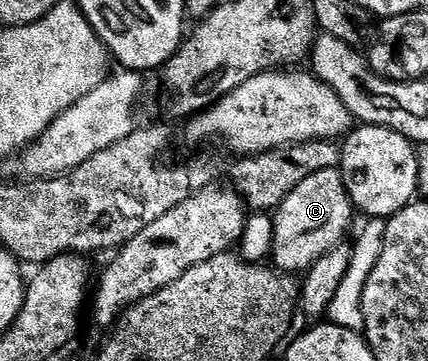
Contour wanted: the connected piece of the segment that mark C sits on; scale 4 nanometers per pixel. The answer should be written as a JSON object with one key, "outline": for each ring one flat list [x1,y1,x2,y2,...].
{"outline":[[341,169,325,170,316,172,316,176,308,176,300,188,293,190,281,202,273,215,273,265,282,272,309,270,316,260,320,260,320,256,324,256,324,252,332,252,332,248,344,241,353,218,356,218,356,211,344,188]]}

